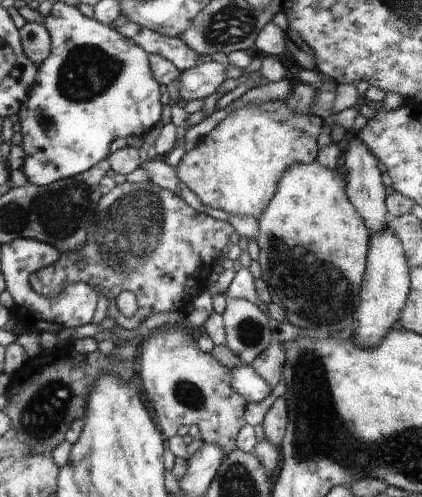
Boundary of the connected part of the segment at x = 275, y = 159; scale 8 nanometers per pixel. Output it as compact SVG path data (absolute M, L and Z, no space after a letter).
M283 101L250 103L231 112L216 128L198 141L195 149L186 150L176 168L177 175L204 205L223 209L231 215L253 215L259 220L264 209L271 203L283 174L292 165L316 161L320 150L318 137L323 124L320 117L299 115Z

